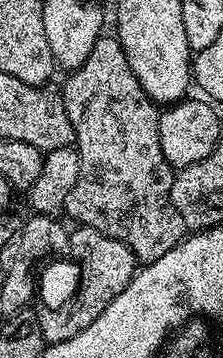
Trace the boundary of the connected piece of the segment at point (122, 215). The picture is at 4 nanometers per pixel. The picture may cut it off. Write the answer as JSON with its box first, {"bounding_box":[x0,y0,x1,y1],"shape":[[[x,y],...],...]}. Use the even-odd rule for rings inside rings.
{"bounding_box":[60,36,188,264],"shape":[[[114,36],[99,38],[98,43],[92,48],[88,60],[84,60],[84,64],[80,64],[78,70],[67,73],[65,77],[66,83],[60,86],[60,93],[64,108],[68,112],[68,120],[74,129],[74,142],[80,156],[80,176],[76,180],[72,192],[68,192],[68,200],[64,207],[64,214],[67,214],[65,217],[71,223],[96,228],[96,232],[104,232],[104,236],[112,236],[112,240],[120,240],[120,244],[124,244],[134,254],[139,263],[145,264],[160,260],[160,256],[164,256],[164,252],[172,252],[172,248],[176,248],[179,242],[187,237],[188,231],[184,220],[180,220],[180,212],[176,212],[176,208],[170,202],[170,193],[172,192],[176,171],[173,166],[168,164],[168,160],[164,160],[164,152],[160,149],[159,107],[146,95],[144,88],[140,88],[140,80],[136,80],[132,68],[128,65],[128,56],[124,56],[124,48],[118,42],[117,37]]]}

